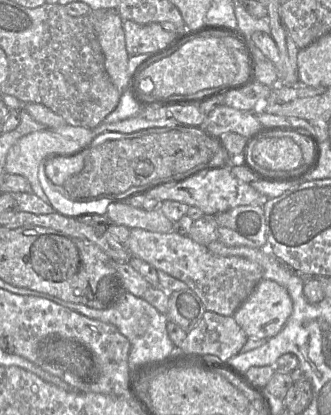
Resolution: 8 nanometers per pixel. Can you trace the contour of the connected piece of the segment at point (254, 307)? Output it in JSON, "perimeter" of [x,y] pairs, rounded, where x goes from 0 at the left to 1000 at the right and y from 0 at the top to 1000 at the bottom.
{"perimeter":[[[792,672],[704,764],[755,817],[837,807],[885,749],[870,701],[831,677]]]}

